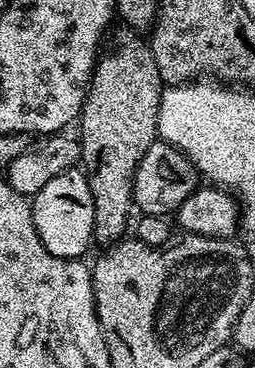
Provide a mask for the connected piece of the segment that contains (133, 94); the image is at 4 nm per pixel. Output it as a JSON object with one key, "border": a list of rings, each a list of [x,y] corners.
{"border":[[[130,29],[122,30],[112,39],[109,47],[106,46],[102,50],[96,60],[77,125],[81,131],[81,137],[78,136],[77,139],[79,161],[94,199],[94,240],[98,244],[103,243],[102,245],[118,242],[126,232],[124,231],[126,225],[128,228],[131,219],[129,213],[133,211],[132,185],[136,166],[149,147],[157,141],[160,97],[163,92],[160,73],[157,72],[150,44],[138,32]]]}

